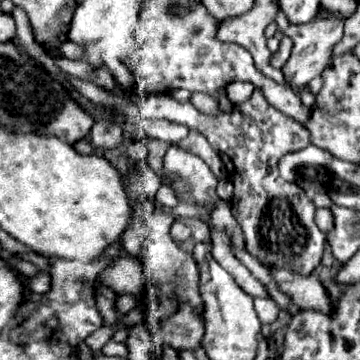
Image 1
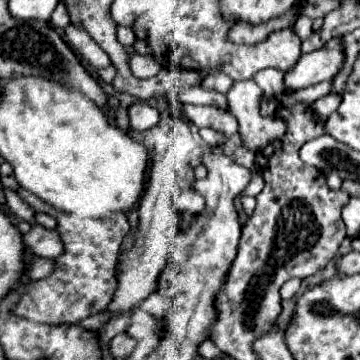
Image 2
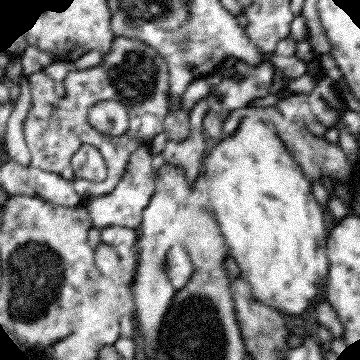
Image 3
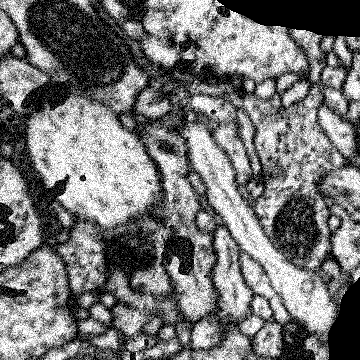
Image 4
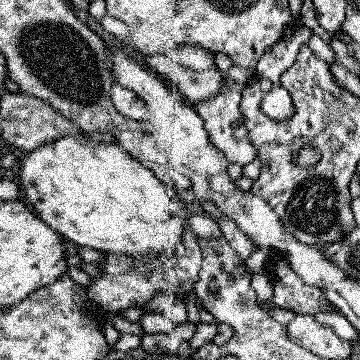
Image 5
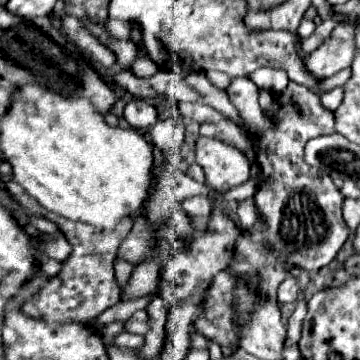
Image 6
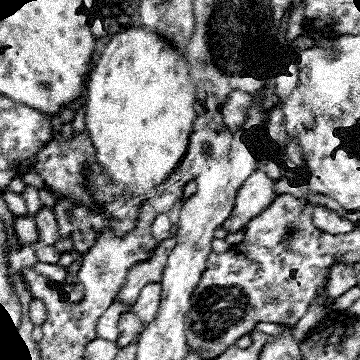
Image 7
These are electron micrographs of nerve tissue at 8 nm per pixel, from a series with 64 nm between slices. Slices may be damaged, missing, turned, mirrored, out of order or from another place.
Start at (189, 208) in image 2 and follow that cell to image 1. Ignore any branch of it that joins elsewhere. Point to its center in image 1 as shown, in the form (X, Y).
(181, 233)

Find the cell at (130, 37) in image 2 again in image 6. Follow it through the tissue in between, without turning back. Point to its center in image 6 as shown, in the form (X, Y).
(118, 29)

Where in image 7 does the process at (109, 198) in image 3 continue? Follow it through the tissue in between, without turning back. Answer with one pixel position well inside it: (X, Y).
(258, 194)

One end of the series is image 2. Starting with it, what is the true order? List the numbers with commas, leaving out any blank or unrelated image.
2, 6, 1, 4, 7, 5, 3

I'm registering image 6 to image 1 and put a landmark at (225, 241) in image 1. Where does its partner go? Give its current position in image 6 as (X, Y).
(251, 222)

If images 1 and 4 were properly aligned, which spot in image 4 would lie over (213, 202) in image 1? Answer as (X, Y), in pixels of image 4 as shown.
(241, 196)

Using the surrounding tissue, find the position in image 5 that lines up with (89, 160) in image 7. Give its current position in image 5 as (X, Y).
(116, 255)

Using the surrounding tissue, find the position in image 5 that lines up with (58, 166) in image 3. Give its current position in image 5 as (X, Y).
(293, 74)

